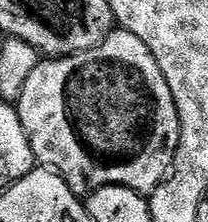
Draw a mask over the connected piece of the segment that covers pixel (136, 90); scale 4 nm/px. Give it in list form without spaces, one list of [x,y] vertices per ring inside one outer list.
[[[112,29],[104,41],[84,53],[40,60],[39,65],[33,67],[33,75],[25,79],[17,108],[36,162],[58,173],[76,195],[90,195],[106,185],[129,187],[150,195],[167,180],[175,164],[179,116],[173,91],[169,91],[169,83],[165,83],[165,75],[161,75],[153,51],[128,29]]]

